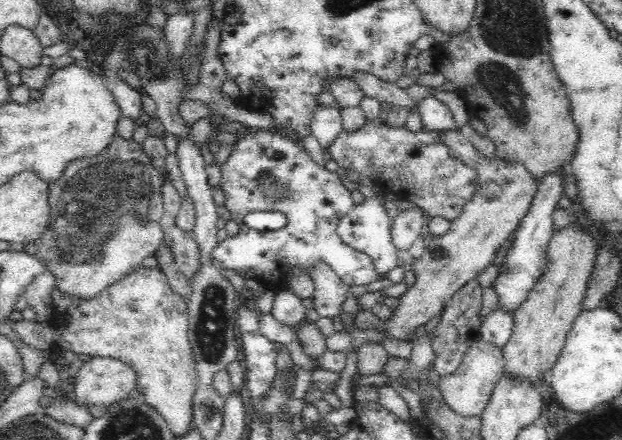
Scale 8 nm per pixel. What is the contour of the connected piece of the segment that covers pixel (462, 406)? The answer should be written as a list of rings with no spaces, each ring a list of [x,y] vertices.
[[[475,339],[464,356],[463,363],[453,374],[441,376],[438,388],[444,403],[455,413],[463,418],[481,416],[484,407],[495,390],[496,383],[504,376],[502,348],[491,345],[483,339]]]

